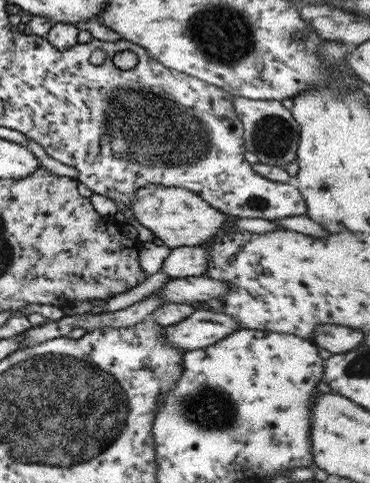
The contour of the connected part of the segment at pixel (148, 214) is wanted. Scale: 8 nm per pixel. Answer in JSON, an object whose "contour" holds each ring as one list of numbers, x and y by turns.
{"contour":[[145,185,137,189,130,210,133,212,134,219,169,249,200,246,211,237,215,237,229,221,227,214,216,211,203,201,201,196,195,195,192,191,177,187,163,187,163,185]]}

